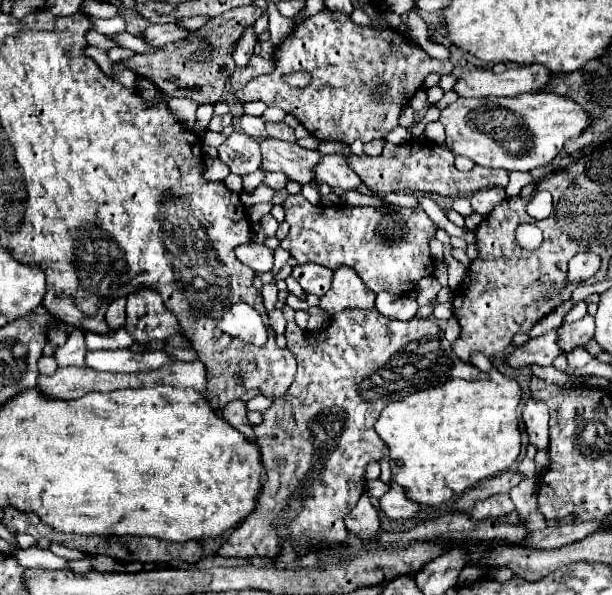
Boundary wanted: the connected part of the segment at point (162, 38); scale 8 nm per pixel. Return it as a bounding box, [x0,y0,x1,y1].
[142,23,190,47]

